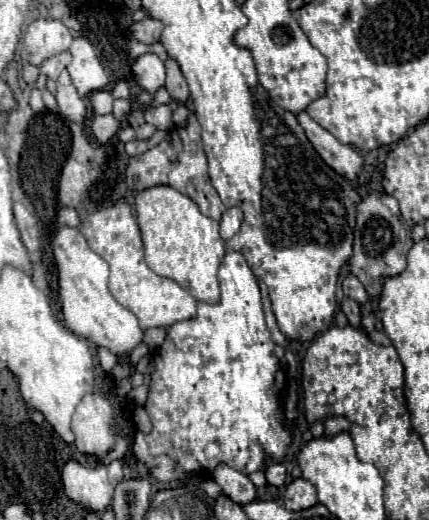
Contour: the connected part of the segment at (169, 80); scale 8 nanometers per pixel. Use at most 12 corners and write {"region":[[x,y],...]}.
{"region":[[166,62],[166,90],[172,100],[188,102],[188,84],[180,66]]}

